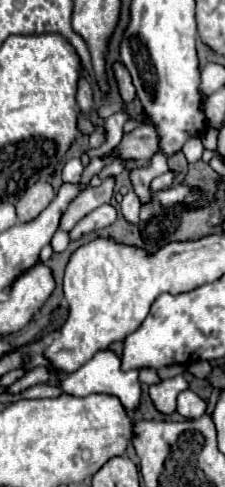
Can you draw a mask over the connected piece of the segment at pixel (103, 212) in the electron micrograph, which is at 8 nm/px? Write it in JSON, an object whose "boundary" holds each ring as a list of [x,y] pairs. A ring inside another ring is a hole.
{"boundary":[[[110,203],[94,209],[92,213],[88,213],[88,215],[70,231],[70,239],[78,239],[78,237],[84,235],[84,233],[90,233],[90,231],[94,231],[94,229],[112,225],[112,223],[116,221],[116,215],[118,215],[118,211],[116,211],[116,207],[110,205]]]}

